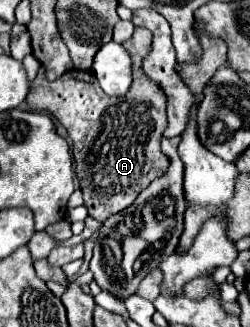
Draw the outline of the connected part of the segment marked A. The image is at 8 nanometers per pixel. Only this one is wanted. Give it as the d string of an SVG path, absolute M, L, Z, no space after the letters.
M136 28L123 46L134 62L134 84L126 96L112 98L104 94L98 80L92 78L92 70L70 70L62 78L48 82L40 68L32 82L34 90L26 100L30 110L50 112L72 138L72 154L84 206L98 222L128 208L140 190L162 176L168 166L166 156L160 152L162 132L168 126L166 94L142 70L142 56L152 48L152 32L148 28Z

